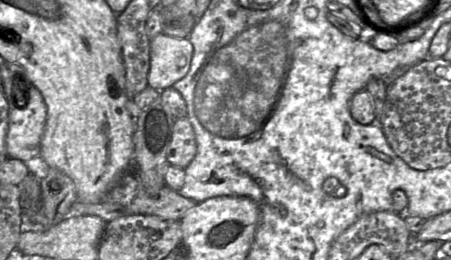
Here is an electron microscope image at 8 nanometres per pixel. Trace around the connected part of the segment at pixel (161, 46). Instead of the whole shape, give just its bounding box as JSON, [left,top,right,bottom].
[147,33,193,91]

